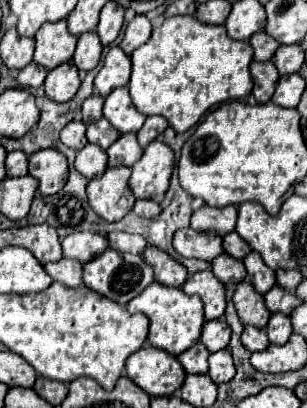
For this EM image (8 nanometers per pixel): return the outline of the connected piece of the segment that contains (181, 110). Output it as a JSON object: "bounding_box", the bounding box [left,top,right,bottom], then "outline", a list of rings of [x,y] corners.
{"bounding_box":[129,16,253,134],"outline":[[[171,16],[171,18],[165,18],[165,22],[161,26],[153,28],[153,34],[151,34],[149,42],[139,46],[131,54],[133,72],[131,72],[129,90],[131,90],[133,104],[145,116],[159,114],[159,116],[167,118],[169,126],[175,132],[179,132],[179,134],[187,132],[215,104],[245,98],[245,96],[251,94],[251,88],[253,88],[253,80],[251,80],[251,74],[249,74],[251,60],[253,60],[251,44],[229,38],[225,26],[203,24],[195,16]]]}

